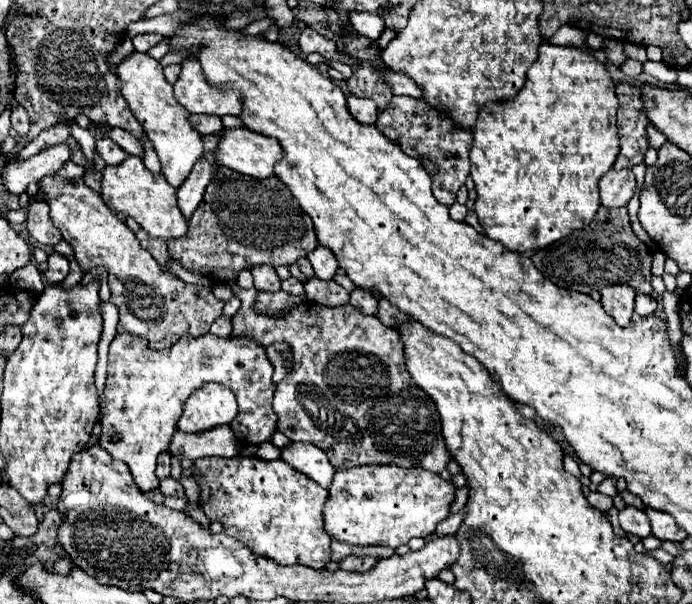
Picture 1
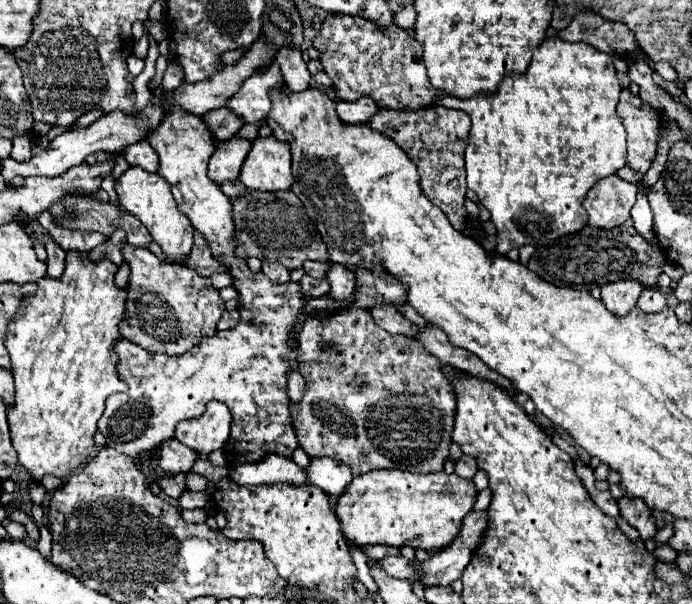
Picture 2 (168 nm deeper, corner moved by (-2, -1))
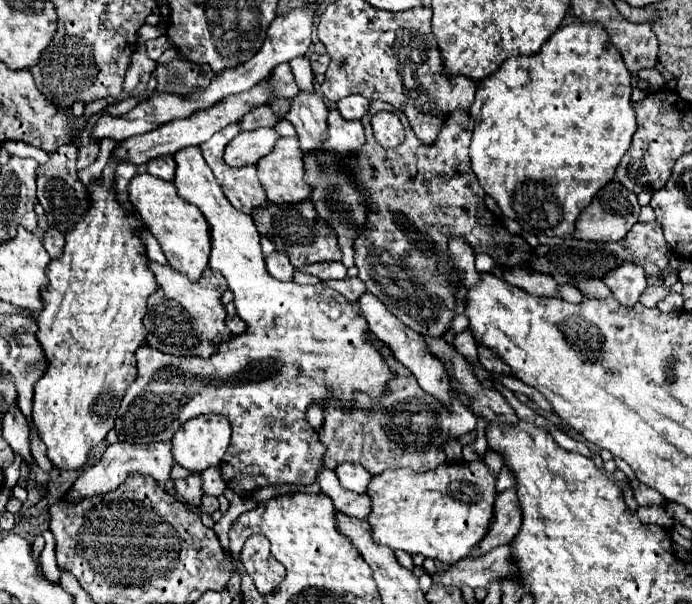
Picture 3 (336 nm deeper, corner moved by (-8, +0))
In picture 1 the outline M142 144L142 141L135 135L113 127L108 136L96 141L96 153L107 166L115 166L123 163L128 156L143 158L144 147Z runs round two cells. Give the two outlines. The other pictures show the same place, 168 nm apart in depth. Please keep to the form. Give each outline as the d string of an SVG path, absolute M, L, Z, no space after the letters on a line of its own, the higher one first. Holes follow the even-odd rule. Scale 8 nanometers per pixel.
M118 127L111 128L108 137L117 143L128 156L144 157L143 143L135 135L131 135L128 131L120 130Z
M108 136L102 137L96 141L96 153L100 155L107 166L119 165L128 158L127 153Z

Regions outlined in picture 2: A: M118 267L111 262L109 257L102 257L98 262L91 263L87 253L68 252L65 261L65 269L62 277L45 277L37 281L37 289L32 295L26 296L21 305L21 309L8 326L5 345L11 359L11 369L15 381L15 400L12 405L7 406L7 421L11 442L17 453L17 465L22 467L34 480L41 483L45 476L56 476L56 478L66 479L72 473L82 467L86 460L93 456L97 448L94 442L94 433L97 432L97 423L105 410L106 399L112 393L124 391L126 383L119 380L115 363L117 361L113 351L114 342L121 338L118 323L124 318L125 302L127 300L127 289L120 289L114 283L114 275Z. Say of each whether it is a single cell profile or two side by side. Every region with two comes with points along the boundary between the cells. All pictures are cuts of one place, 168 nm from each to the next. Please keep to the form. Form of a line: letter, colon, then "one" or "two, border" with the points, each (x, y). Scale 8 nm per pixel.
A: one

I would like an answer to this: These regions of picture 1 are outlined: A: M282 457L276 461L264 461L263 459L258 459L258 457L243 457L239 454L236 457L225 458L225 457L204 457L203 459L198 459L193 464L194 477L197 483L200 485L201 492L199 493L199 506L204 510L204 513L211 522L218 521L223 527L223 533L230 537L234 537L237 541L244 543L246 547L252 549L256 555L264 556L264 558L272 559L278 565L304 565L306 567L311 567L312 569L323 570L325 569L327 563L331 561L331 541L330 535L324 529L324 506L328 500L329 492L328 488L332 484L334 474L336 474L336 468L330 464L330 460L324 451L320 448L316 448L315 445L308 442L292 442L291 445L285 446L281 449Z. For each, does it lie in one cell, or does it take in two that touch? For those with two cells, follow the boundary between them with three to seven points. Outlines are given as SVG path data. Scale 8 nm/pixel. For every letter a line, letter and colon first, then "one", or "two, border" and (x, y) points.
A: two, border (281, 459), (301, 474), (305, 474), (313, 481), (327, 488)

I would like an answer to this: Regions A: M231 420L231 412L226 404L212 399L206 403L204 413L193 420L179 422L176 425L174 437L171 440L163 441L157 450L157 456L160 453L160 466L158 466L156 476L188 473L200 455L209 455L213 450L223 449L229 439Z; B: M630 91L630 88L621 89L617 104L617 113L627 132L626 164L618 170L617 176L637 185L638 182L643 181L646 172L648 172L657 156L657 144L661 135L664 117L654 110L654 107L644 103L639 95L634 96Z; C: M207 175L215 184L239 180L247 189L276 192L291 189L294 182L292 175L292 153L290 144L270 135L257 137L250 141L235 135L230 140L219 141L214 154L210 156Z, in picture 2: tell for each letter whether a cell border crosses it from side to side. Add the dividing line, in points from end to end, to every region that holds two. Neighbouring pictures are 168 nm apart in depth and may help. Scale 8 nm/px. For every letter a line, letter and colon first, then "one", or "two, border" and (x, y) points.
A: two, border (174, 437), (194, 449), (199, 455)
B: one
C: two, border (251, 141), (249, 150), (241, 163), (237, 178)

